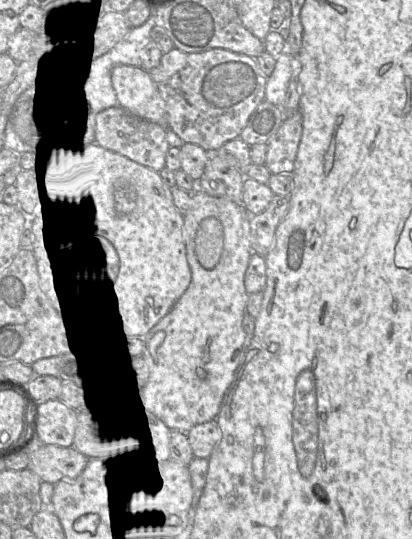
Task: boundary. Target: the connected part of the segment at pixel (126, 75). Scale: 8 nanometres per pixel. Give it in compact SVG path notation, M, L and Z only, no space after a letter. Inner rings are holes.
M121 65L110 74L118 104L129 113L167 127L165 103L149 72L141 67Z

